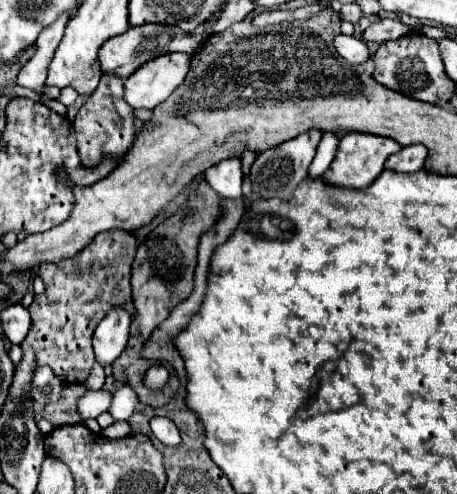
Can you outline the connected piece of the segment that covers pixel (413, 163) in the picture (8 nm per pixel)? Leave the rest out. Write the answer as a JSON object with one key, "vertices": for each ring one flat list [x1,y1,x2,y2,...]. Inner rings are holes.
{"vertices":[[408,145,402,147,402,151,390,155,384,163,384,169,396,171,396,173,418,173,426,159,426,147,422,145]]}

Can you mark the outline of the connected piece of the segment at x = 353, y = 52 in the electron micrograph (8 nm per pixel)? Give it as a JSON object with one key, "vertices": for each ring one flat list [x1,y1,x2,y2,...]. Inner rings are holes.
{"vertices":[[342,33,334,37,334,47,348,63,354,63,354,65,358,65,358,63,362,63,370,57,368,47,360,39,348,37,348,35,342,35]]}

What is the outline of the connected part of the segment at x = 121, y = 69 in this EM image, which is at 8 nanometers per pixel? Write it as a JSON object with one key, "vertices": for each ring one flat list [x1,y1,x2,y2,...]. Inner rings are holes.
{"vertices":[[154,23,140,25,140,27,130,27,126,33,104,41,102,47,98,49,98,61,100,61,100,69,104,75,128,79,140,65,144,65,146,61,154,57,168,55,168,53,188,53,188,55,198,53,202,47,202,41,206,41,204,35,182,33,182,29,178,27,166,27,166,25,154,25]]}

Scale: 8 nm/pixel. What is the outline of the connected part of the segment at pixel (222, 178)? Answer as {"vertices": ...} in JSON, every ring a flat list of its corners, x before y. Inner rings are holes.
{"vertices":[[232,157,232,159,226,159,226,161,212,165,204,173,204,181,224,199,240,199,242,197,240,159]]}

